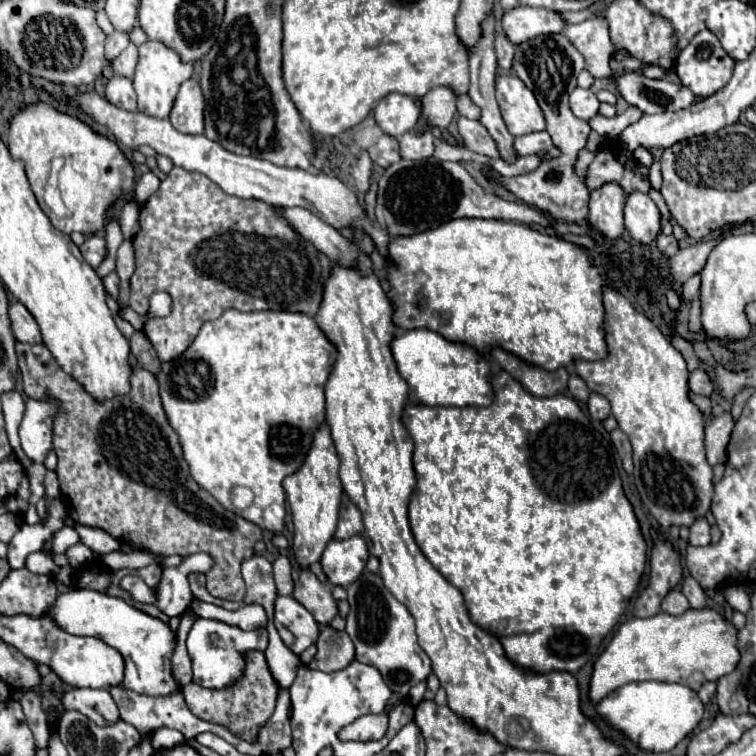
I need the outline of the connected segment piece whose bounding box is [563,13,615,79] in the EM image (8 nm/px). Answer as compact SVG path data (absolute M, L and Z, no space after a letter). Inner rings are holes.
M601 13L591 15L589 19L567 25L563 29L563 35L579 49L579 53L587 61L587 71L599 79L599 77L611 77L609 59L613 55L613 45L609 41L609 25L607 19Z

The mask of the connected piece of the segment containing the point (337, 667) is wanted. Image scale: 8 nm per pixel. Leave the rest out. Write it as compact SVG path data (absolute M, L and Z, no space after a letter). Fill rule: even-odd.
M325 627L317 639L317 655L309 663L311 669L319 671L341 671L355 659L355 649L345 631Z

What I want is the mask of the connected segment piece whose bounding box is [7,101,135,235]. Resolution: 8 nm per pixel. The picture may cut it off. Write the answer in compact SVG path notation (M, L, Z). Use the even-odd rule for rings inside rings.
M35 101L35 103L27 103L27 105L25 105L25 107L23 107L23 109L17 113L17 115L13 115L13 119L11 119L9 123L11 123L11 129L9 129L9 143L7 143L7 145L9 145L9 151L11 151L11 155L13 155L15 159L23 159L23 161L25 161L25 171L27 171L27 179L29 179L29 183L31 183L31 189L33 189L33 193L35 193L35 197L37 197L37 201L39 201L41 209L47 213L47 217L49 217L49 219L51 219L51 223L55 225L55 229L59 229L61 233L67 233L67 235L69 235L69 233L73 233L73 231L79 231L79 233L83 233L83 235L93 235L93 233L99 233L99 231L103 231L103 229L105 229L105 223L107 223L107 213L109 213L109 209L113 207L113 203L115 203L115 201L117 201L121 195L123 195L127 201L135 201L135 197L133 197L133 185L135 185L135 171L133 171L133 163L131 163L127 157L125 157L125 153L119 149L119 145L117 145L115 141L107 139L105 135L99 135L99 133L95 133L95 131L93 131L93 129L91 129L91 127L89 127L85 121L81 121L81 119L77 119L77 117L71 117L71 115L67 115L67 113L61 113L61 111L57 111L55 107L51 107L51 105L49 105L49 103L45 103L45 101ZM53 157L65 157L65 163L67 163L67 167L65 167L65 185L67 185L67 191L73 191L73 189L75 189L75 191L71 193L71 195L73 195L73 209L71 209L71 211L73 211L73 217L69 217L69 219L59 219L59 217L55 217L55 215L51 213L51 209L45 205L45 201L43 201L43 191L45 191L45 183L47 183L47 177L49 177L49 169L51 169L51 159L53 159Z

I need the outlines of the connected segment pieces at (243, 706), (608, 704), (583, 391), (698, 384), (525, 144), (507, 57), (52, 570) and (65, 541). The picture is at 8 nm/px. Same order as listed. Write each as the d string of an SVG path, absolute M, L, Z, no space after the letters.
M247 651L245 653L245 667L241 671L241 677L225 689L205 689L197 683L189 683L189 685L183 687L185 701L197 717L201 717L209 723L223 725L233 735L237 735L237 737L241 737L249 743L257 741L257 733L261 731L261 727L271 717L271 713L275 709L277 691L279 691L279 685L273 679L273 675L267 667L265 655L261 651Z
M639 681L627 683L597 703L597 713L603 721L627 735L627 739L641 751L663 753L671 751L681 739L685 739L703 717L703 703L695 691L679 683Z
M571 375L571 379L569 379L569 393L571 393L573 399L577 399L581 403L585 403L589 399L589 387L577 375Z
M695 369L695 371L689 375L689 389L691 389L693 393L697 393L697 395L705 395L705 397L707 397L707 395L713 393L715 385L713 385L713 381L709 379L707 371Z
M539 131L539 133L529 133L523 137L515 137L513 141L513 149L517 157L527 157L527 155L535 155L543 149L551 149L551 137L547 131Z
M501 33L495 35L495 49L497 49L497 63L501 69L511 69L513 65L513 49L515 45Z
M37 551L37 553L31 553L27 557L27 563L25 567L33 573L39 573L39 575L55 575L59 571L59 567L43 553L43 551Z
M61 527L55 535L53 535L53 543L51 543L51 551L53 553L65 553L67 547L79 543L77 531L73 527Z

